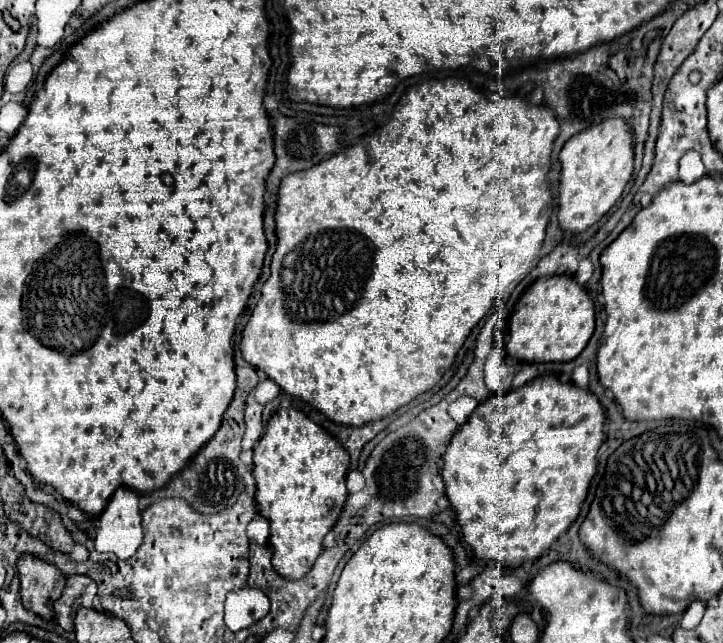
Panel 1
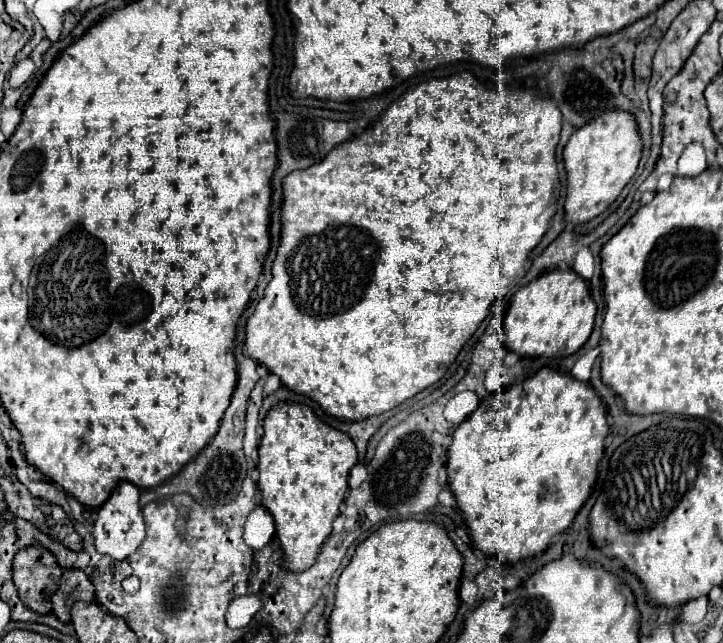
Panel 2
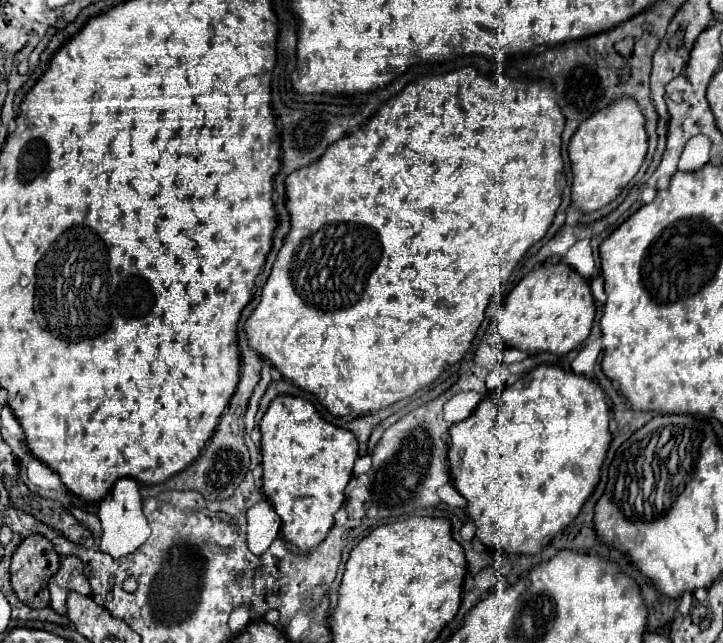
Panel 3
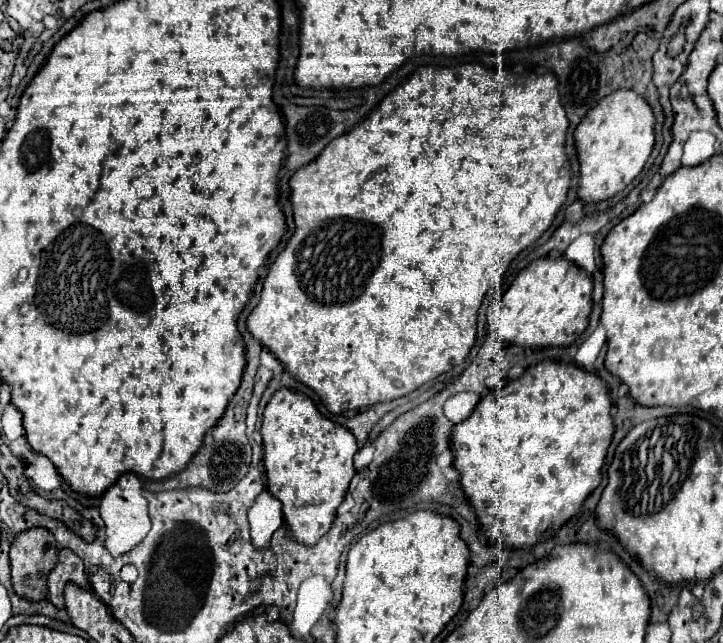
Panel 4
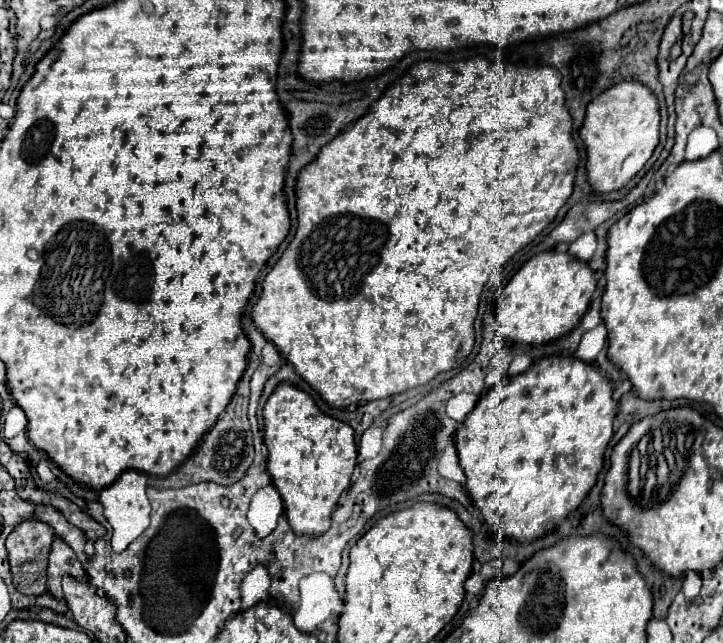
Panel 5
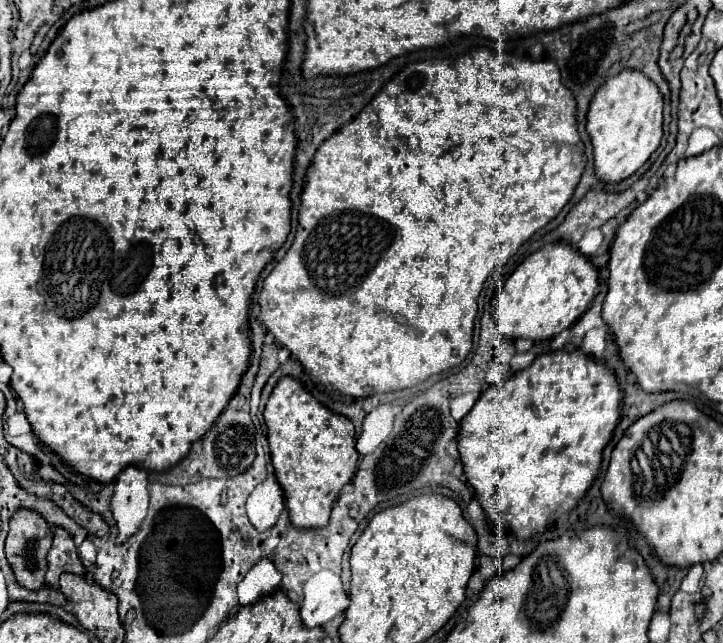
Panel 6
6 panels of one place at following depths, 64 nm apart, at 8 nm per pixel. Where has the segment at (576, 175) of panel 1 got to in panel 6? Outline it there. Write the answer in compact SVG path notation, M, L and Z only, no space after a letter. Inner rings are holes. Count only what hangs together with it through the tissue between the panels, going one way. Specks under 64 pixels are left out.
M626 68L610 76L592 98L586 130L594 144L594 168L602 182L618 182L634 174L650 154L660 146L662 138L664 98L658 86L636 68Z

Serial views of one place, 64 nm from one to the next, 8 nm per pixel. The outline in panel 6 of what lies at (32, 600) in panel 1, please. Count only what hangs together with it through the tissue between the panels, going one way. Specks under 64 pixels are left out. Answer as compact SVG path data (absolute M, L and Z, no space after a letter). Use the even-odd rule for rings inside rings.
M18 508L10 518L10 530L6 536L6 558L16 574L16 580L28 588L38 590L44 586L44 574L46 574L46 554L52 544L52 530L48 522L36 512L28 508Z

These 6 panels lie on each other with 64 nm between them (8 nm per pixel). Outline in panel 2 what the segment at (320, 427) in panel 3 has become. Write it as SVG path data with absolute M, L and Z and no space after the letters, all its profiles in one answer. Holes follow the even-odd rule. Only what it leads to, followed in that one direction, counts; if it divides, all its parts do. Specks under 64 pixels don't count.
M280 402L264 418L264 436L258 452L260 502L276 520L276 538L286 556L284 562L300 572L314 564L316 552L320 552L320 546L332 532L332 522L348 490L350 468L358 462L356 444L348 434L316 418L310 406Z

